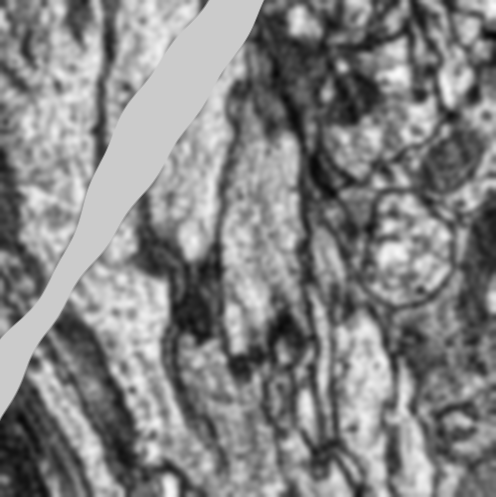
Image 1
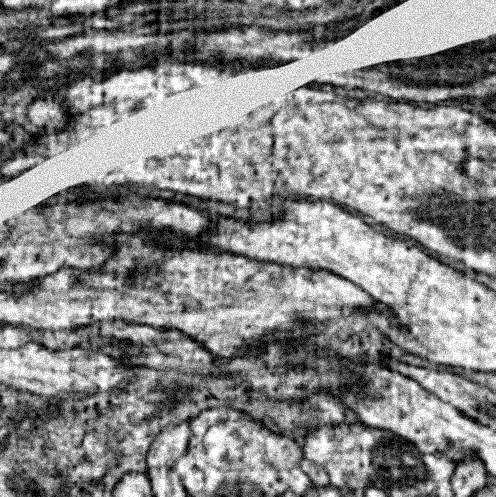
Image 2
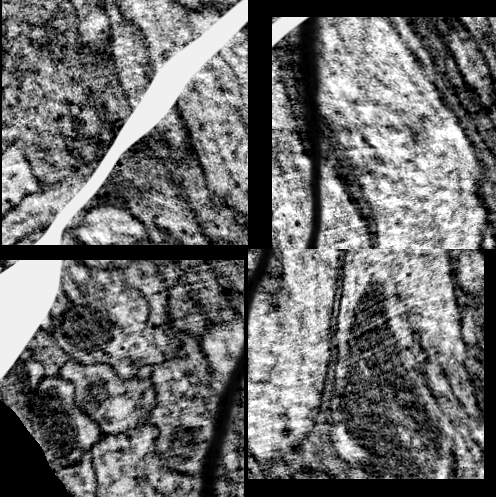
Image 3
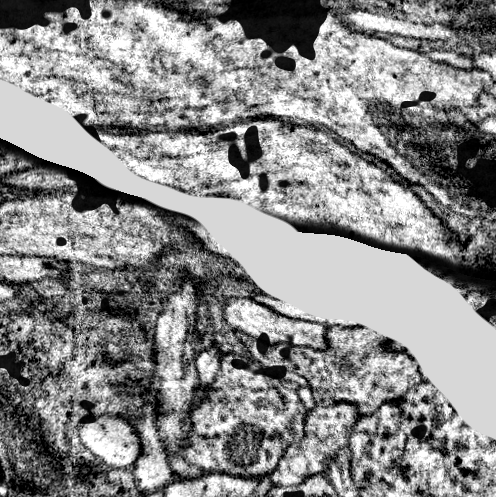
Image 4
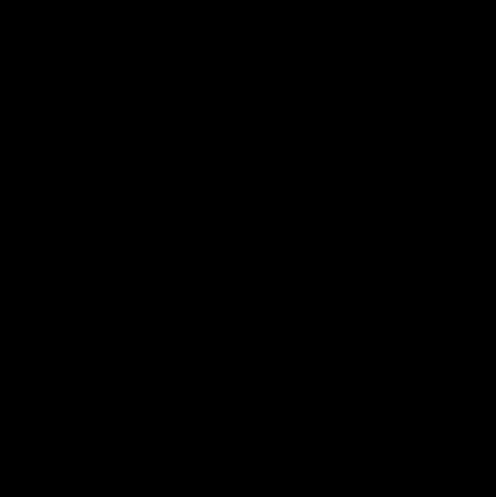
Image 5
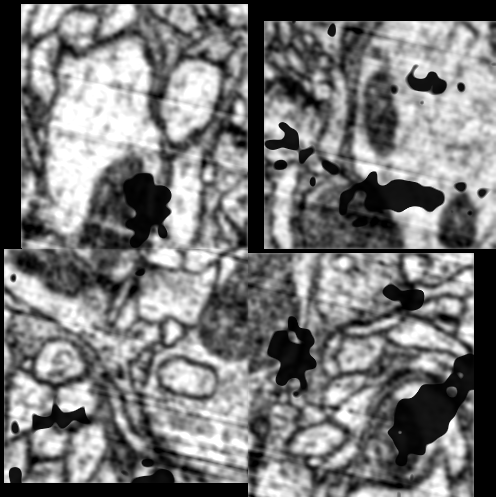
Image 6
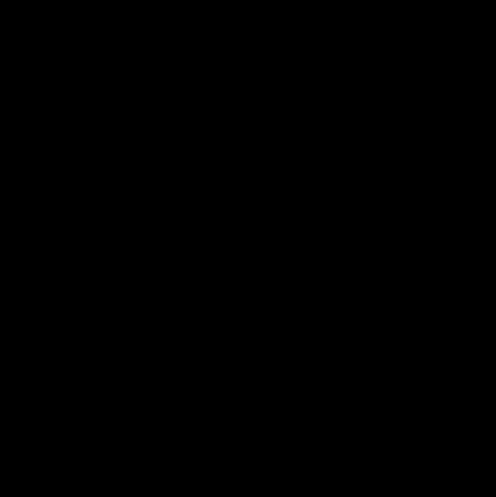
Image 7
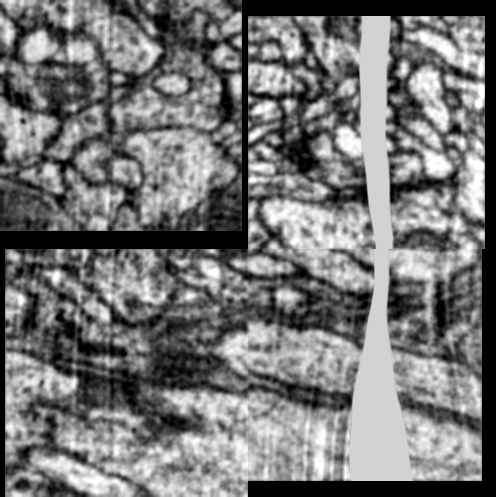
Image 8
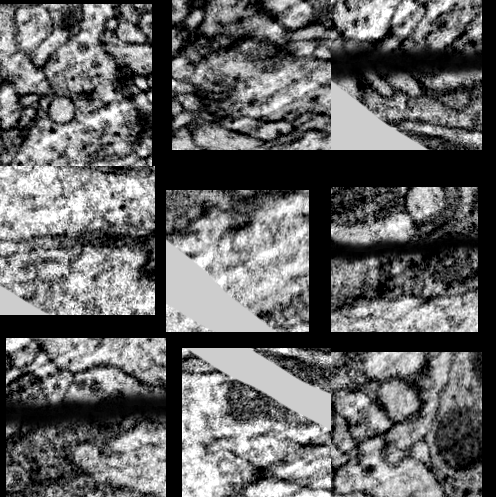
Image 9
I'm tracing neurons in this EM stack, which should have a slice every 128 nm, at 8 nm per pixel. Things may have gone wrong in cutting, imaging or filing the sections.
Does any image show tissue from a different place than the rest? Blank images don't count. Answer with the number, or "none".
6

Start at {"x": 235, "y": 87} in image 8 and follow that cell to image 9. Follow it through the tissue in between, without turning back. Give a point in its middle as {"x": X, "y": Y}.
{"x": 177, "y": 86}

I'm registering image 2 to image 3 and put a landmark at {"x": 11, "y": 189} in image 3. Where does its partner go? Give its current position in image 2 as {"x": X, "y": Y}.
{"x": 128, "y": 489}

